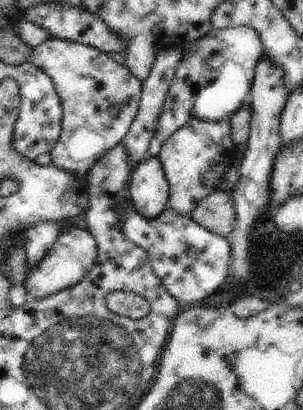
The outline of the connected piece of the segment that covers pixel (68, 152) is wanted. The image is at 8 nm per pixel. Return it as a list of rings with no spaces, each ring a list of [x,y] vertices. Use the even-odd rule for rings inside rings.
[[[49,38],[38,46],[33,47],[30,55],[31,63],[40,67],[53,80],[56,92],[59,94],[63,115],[62,130],[56,146],[50,151],[52,164],[56,168],[66,169],[76,176],[87,177],[90,169],[105,155],[110,152],[127,135],[136,113],[142,92],[142,80],[135,77],[127,65],[115,62],[107,52],[99,51],[92,45]],[[118,104],[119,113],[111,115],[111,107]]]

